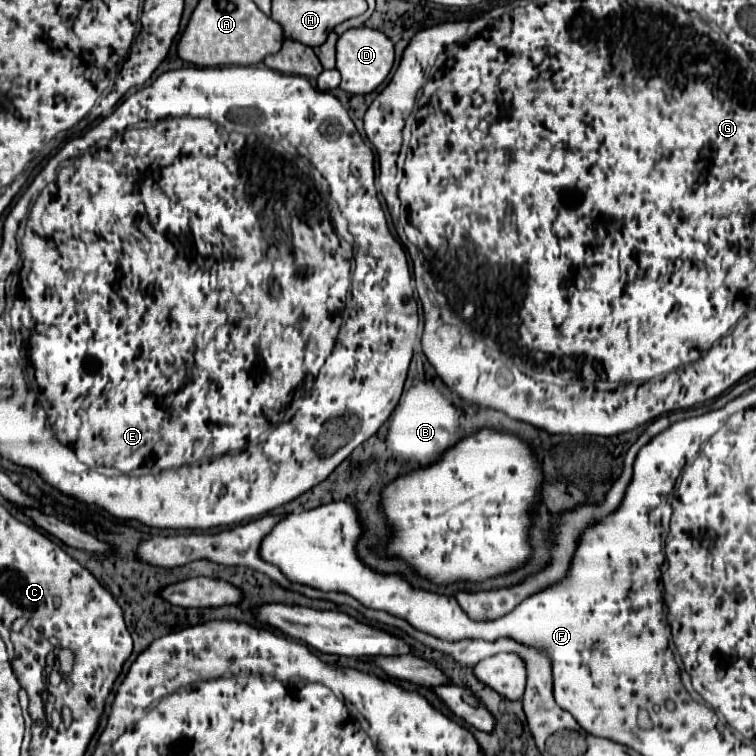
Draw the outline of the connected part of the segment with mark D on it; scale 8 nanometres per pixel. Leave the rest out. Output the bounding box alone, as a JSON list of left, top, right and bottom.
[336,27,394,93]

